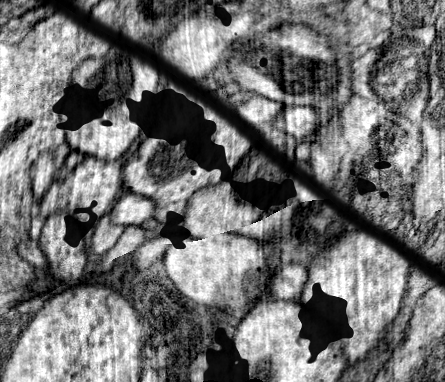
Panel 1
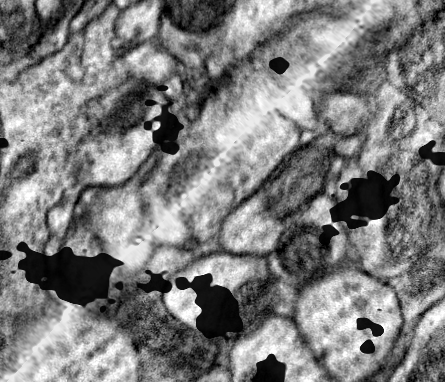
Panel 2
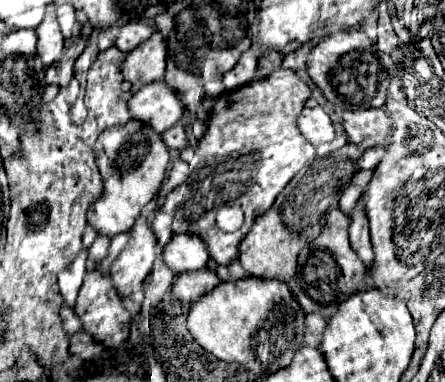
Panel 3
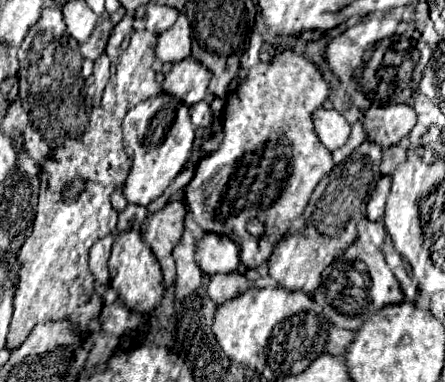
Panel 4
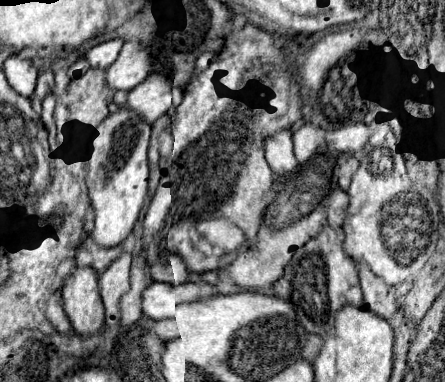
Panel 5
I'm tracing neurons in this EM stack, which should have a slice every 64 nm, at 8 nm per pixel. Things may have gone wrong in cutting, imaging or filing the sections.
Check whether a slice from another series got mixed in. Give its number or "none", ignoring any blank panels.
none

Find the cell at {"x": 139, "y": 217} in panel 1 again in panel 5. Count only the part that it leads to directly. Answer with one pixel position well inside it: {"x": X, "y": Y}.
{"x": 163, "y": 301}

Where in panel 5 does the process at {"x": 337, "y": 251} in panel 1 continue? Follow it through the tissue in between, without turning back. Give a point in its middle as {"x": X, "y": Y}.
{"x": 352, "y": 371}

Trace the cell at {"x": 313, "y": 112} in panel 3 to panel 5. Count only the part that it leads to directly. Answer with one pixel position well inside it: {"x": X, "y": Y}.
{"x": 281, "y": 159}

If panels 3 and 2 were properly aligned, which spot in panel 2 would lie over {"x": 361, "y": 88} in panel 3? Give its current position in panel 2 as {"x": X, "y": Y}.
{"x": 358, "y": 71}

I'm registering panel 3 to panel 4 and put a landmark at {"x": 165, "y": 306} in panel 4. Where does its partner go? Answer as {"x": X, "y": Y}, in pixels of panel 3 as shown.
{"x": 131, "y": 335}

